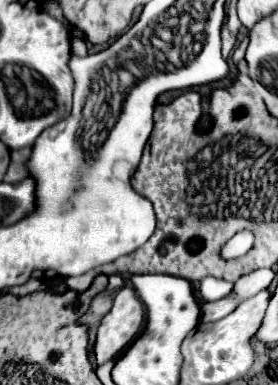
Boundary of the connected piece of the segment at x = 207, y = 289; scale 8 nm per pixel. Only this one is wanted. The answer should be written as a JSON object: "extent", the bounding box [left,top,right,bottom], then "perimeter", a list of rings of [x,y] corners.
{"extent":[200,276,228,302],"perimeter":[[[208,276],[200,282],[200,296],[206,302],[216,300],[216,296],[226,296],[226,294],[228,294],[228,282],[224,282],[224,280]]]}

